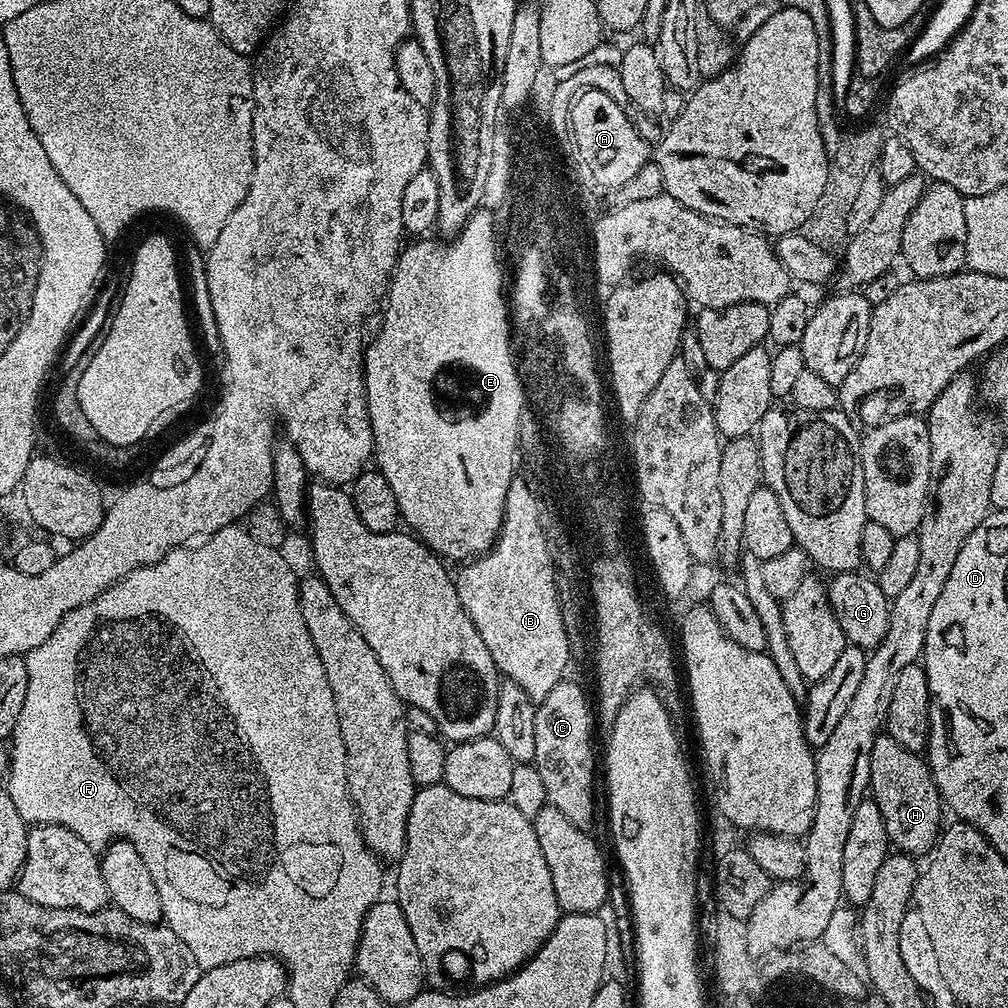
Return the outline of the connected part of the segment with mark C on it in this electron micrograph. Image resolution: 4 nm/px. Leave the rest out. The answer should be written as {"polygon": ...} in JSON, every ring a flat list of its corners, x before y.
{"polygon":[[565,678,546,694,544,700,535,705,536,717,534,718,535,731,535,765,538,774,542,774,542,783,546,785,546,794,548,795,548,804,553,808,562,810,574,826,585,830,591,829,592,815,596,812,596,796,592,793,592,783,598,780,598,756,592,749,592,728,594,730,594,704,584,693,584,688,580,684,575,684,571,678]]}

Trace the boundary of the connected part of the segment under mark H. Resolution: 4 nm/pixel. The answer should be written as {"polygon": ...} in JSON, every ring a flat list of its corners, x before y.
{"polygon":[[887,734,877,736,874,750,870,750,870,799,878,806,886,826,888,843,893,849,913,858,931,853,942,831,940,792,928,769,928,761,919,752,898,746]]}

